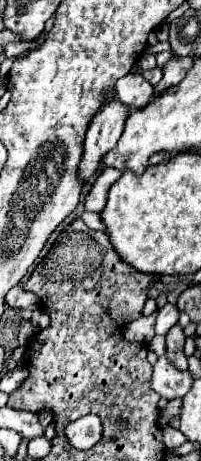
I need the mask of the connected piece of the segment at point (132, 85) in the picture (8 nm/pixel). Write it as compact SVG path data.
M127 74L115 84L117 98L127 106L143 108L153 98L153 86L141 74Z

